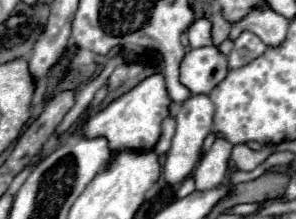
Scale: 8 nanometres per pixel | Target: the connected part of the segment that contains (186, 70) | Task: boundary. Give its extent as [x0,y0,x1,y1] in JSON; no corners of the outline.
[179,46,227,94]

